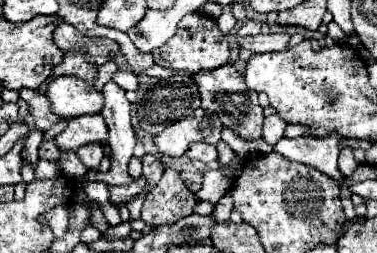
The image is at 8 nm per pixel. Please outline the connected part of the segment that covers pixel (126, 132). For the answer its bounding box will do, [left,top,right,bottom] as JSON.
[74,82,135,188]

